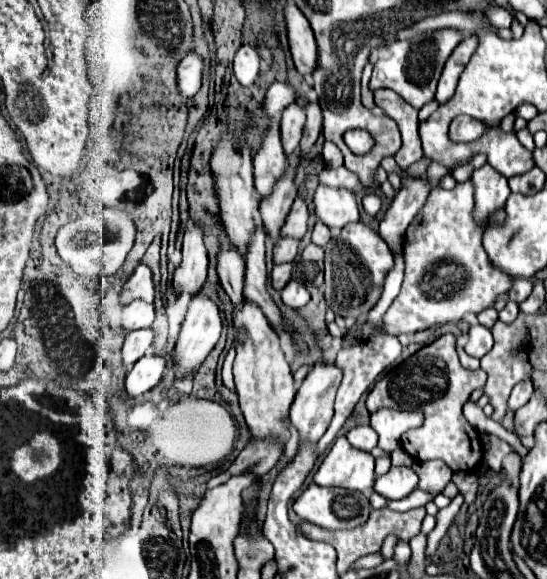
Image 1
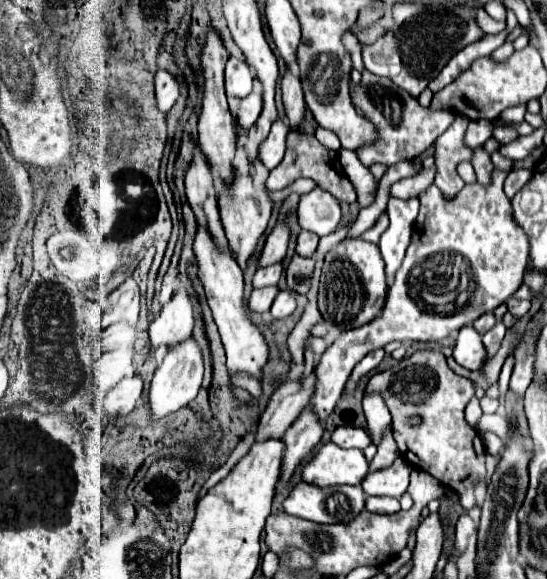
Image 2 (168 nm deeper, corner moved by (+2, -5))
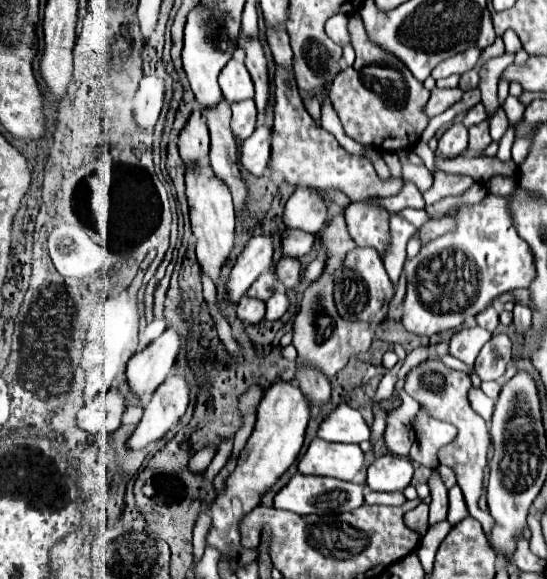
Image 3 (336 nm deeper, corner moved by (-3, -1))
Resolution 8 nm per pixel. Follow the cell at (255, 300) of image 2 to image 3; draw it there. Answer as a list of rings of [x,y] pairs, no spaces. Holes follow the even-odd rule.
[[[243,295],[239,299],[239,305],[237,305],[237,315],[239,315],[241,321],[259,323],[265,317],[265,301]]]

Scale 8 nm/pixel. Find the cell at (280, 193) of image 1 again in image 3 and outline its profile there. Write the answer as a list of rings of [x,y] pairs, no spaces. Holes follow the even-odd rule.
[[[279,67],[275,71],[275,125],[273,125],[271,169],[279,171],[285,177],[285,181],[295,187],[311,187],[321,193],[327,189],[335,189],[345,193],[351,199],[351,203],[375,195],[377,197],[397,195],[403,185],[401,179],[393,179],[389,181],[389,185],[385,185],[377,177],[369,159],[349,155],[329,131],[317,127],[299,97],[295,81],[289,77],[287,71]]]

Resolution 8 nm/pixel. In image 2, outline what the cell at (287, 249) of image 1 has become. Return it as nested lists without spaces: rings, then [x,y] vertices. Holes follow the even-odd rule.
[[[276,263],[276,265],[270,265],[270,267],[264,267],[264,269],[258,269],[258,271],[256,271],[256,275],[254,275],[254,279],[252,279],[252,285],[254,285],[254,289],[278,285],[280,273],[282,273],[282,265],[280,265],[280,263]]]

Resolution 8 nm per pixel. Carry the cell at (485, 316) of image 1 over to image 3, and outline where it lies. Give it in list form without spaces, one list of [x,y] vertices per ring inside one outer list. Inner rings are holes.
[[[489,307],[489,309],[481,311],[477,315],[477,325],[483,327],[483,329],[487,329],[489,333],[493,333],[499,327],[499,313],[497,313],[497,309],[495,307]]]

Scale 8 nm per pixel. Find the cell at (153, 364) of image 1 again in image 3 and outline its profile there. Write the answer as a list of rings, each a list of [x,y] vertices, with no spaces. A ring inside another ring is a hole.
[[[109,389],[95,399],[95,409],[97,409],[95,413],[99,413],[99,415],[91,417],[91,403],[87,403],[79,411],[79,415],[77,415],[79,427],[93,433],[93,435],[113,433],[121,425],[125,405],[127,405],[125,395],[119,389]]]

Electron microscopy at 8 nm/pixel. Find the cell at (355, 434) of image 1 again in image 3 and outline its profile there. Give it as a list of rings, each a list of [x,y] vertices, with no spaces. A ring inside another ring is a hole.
[[[343,403],[333,413],[327,415],[317,435],[325,441],[363,443],[363,441],[369,441],[369,427],[357,409]]]

